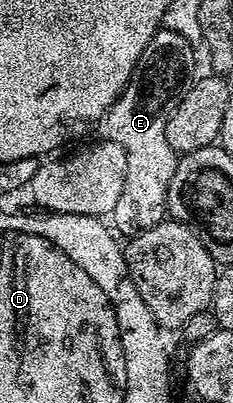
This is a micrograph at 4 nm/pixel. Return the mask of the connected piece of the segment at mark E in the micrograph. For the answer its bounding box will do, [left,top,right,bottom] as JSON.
[103,26,195,237]

